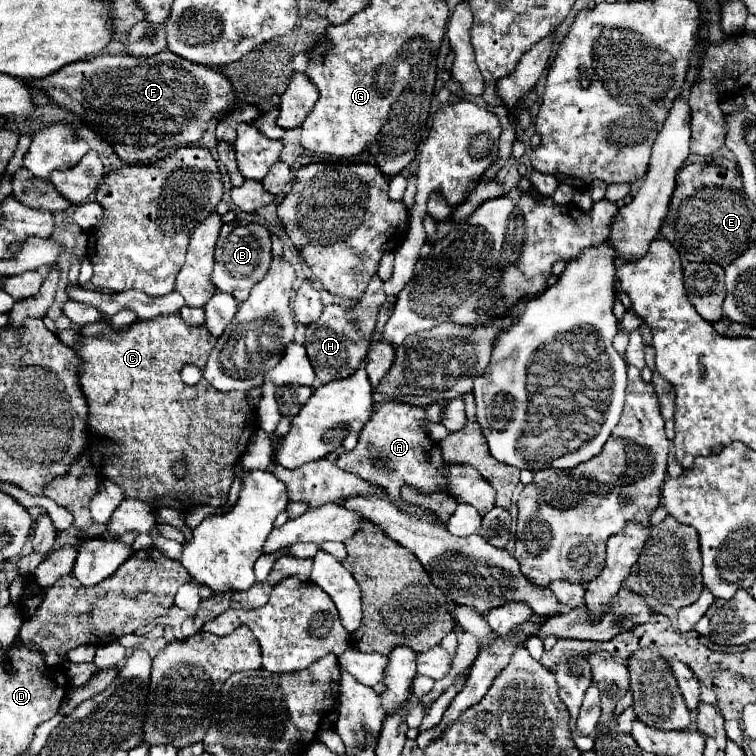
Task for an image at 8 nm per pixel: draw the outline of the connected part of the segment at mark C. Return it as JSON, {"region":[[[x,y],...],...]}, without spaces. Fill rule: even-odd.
{"region":[[[178,313],[160,315],[152,321],[134,321],[122,331],[108,327],[106,319],[84,325],[80,329],[80,341],[72,349],[82,359],[78,383],[90,409],[88,427],[92,429],[92,435],[104,441],[104,445],[100,445],[100,449],[104,449],[104,473],[118,473],[118,477],[112,481],[124,489],[128,499],[140,499],[144,503],[148,501],[152,509],[174,507],[178,511],[200,503],[210,507],[224,505],[234,481],[232,467],[246,447],[244,439],[232,439],[226,433],[254,433],[258,417],[246,403],[244,391],[220,393],[204,381],[194,387],[182,383],[182,367],[192,363],[198,369],[204,369],[214,343],[216,339],[204,331],[204,325],[190,327]],[[178,459],[186,463],[186,479],[176,479],[172,475],[172,463]]]}

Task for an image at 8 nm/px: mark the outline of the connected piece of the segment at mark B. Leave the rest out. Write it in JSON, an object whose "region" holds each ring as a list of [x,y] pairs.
{"region":[[[234,219],[232,223],[222,225],[222,231],[216,241],[216,253],[214,253],[214,271],[212,271],[212,283],[218,291],[230,293],[236,301],[246,301],[250,295],[250,289],[268,273],[272,251],[270,251],[270,231],[264,225]]]}

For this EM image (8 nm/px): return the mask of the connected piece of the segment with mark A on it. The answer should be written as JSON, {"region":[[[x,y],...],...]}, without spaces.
{"region":[[[382,403],[376,407],[374,417],[360,431],[358,445],[352,451],[342,451],[336,459],[342,471],[354,473],[370,485],[376,485],[390,499],[400,497],[402,487],[410,487],[418,493],[444,491],[458,503],[468,503],[484,517],[494,509],[496,491],[484,481],[484,477],[472,465],[450,465],[442,459],[442,451],[434,439],[428,437],[424,427],[424,411],[406,403]]]}

